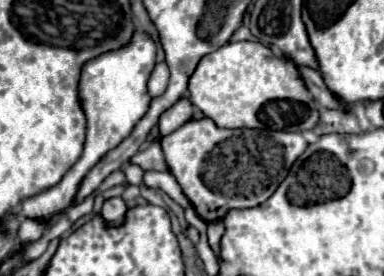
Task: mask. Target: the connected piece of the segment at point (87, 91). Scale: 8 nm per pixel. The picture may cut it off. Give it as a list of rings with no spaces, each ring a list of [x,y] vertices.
[[[135,32],[131,42],[119,50],[99,54],[97,58],[81,66],[79,76],[79,100],[87,118],[87,140],[81,158],[61,178],[61,182],[23,202],[21,216],[51,216],[51,212],[63,212],[71,206],[71,196],[79,188],[79,180],[123,138],[131,134],[135,124],[147,114],[151,96],[147,92],[147,80],[155,68],[155,42],[145,32]]]

